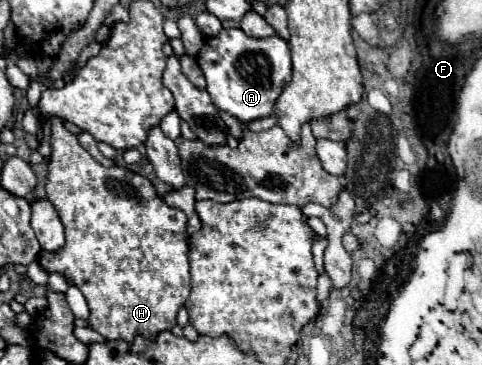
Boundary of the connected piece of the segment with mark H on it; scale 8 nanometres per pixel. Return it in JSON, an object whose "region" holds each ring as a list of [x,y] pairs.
{"region":[[[47,118],[51,122],[51,158],[49,158],[49,166],[47,166],[47,183],[45,186],[46,197],[53,202],[53,206],[57,208],[57,212],[61,220],[63,220],[64,232],[65,232],[65,246],[57,252],[45,252],[41,250],[39,252],[39,258],[37,262],[43,266],[43,270],[47,270],[49,274],[51,272],[57,272],[57,274],[63,274],[67,278],[67,282],[71,286],[77,286],[87,304],[89,304],[89,326],[93,330],[97,330],[99,334],[103,334],[107,340],[125,340],[125,342],[133,342],[133,336],[141,334],[145,338],[155,338],[161,330],[171,330],[175,320],[177,320],[177,312],[179,312],[179,306],[189,298],[189,288],[191,288],[191,276],[189,276],[189,248],[187,248],[187,230],[185,230],[185,222],[187,222],[187,216],[177,210],[177,208],[169,208],[161,196],[157,196],[155,188],[151,186],[151,182],[131,170],[125,170],[121,166],[113,166],[113,168],[105,168],[101,166],[99,162],[93,160],[93,156],[83,150],[75,138],[75,134],[67,132],[63,122],[59,118]]]}

